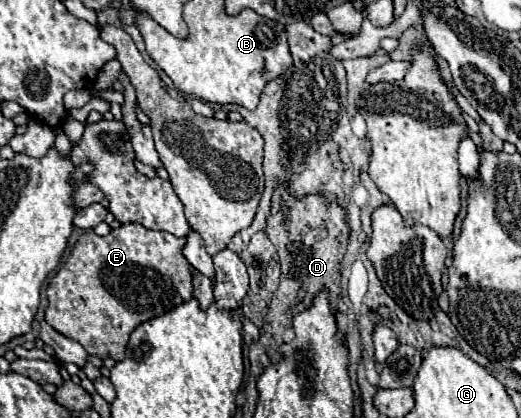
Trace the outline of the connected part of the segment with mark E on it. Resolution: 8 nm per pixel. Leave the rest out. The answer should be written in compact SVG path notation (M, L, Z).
M139 223L111 229L105 237L93 231L83 233L47 287L47 323L79 341L89 355L123 359L125 343L139 323L163 315L193 295L191 267L181 255L183 245L185 239L145 229Z

